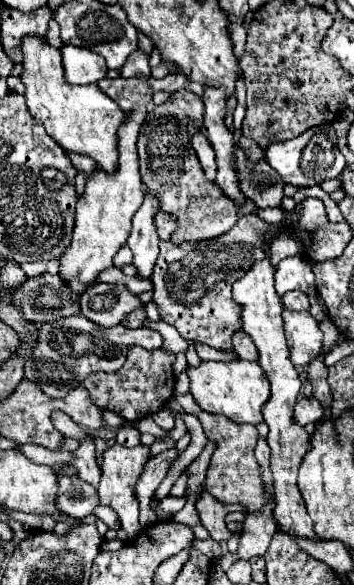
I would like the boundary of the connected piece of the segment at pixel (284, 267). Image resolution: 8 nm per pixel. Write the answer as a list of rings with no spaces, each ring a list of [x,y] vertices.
[[[294,255],[288,259],[282,259],[276,265],[274,273],[274,287],[278,297],[284,297],[284,293],[302,289],[304,293],[312,293],[316,289],[314,285],[314,273],[310,267],[310,261],[302,255]]]

